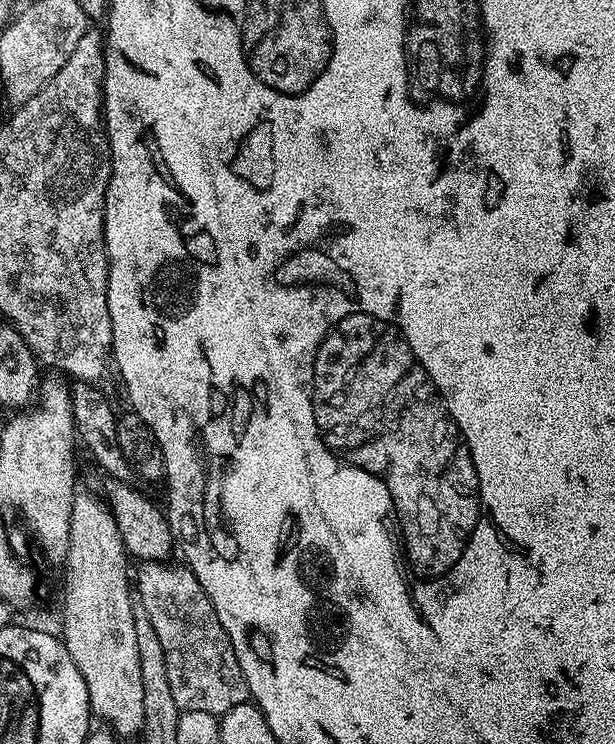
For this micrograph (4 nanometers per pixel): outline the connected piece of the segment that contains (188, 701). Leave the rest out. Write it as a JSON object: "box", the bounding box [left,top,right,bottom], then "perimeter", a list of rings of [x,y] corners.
{"box":[134,560,249,718],"perimeter":[[[150,560],[141,563],[139,565],[140,569],[137,572],[135,569],[134,572],[134,592],[142,602],[142,606],[146,606],[146,614],[150,614],[150,623],[154,626],[154,631],[158,633],[158,642],[162,642],[162,654],[166,654],[166,678],[170,681],[170,694],[174,694],[174,702],[178,705],[180,711],[206,710],[206,714],[214,714],[219,718],[225,712],[234,710],[234,706],[245,703],[249,699],[246,678],[242,674],[242,666],[238,666],[238,658],[234,654],[234,646],[230,642],[230,638],[226,634],[222,622],[218,620],[218,614],[214,612],[214,606],[210,602],[206,590],[202,590],[202,586],[198,586],[198,578],[194,578],[194,574],[188,567],[181,566],[179,563],[177,563],[178,565],[172,563],[161,562],[159,560]]]}

